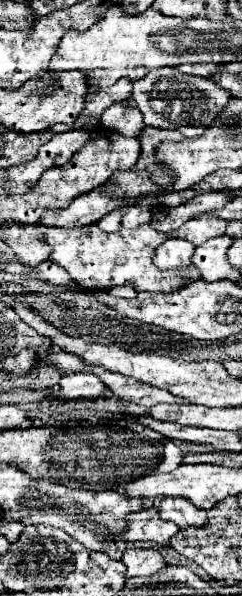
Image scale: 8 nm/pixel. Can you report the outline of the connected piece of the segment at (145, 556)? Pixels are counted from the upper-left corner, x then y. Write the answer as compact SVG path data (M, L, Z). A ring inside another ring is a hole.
M128 548L122 556L122 562L126 564L124 578L152 576L154 572L166 568L166 560L158 554L158 550L148 550L148 548Z

